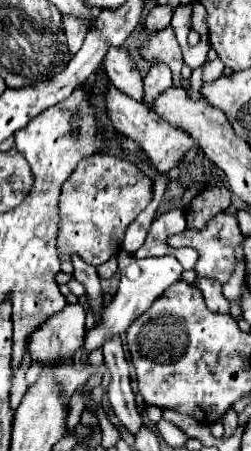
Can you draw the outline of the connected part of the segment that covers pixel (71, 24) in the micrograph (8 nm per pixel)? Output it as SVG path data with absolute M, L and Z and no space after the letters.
M63 16L63 24L65 24L65 34L67 34L69 56L73 58L79 52L83 40L85 40L85 34L89 32L89 26L85 20L73 18L73 16Z

